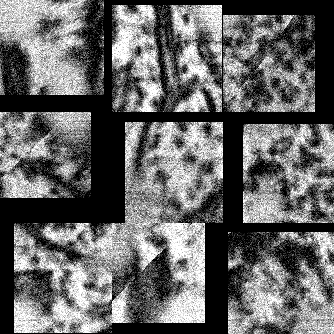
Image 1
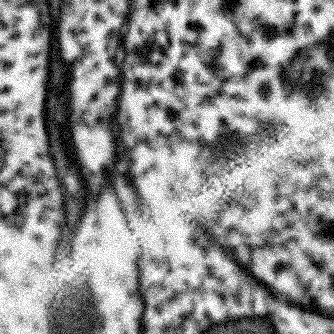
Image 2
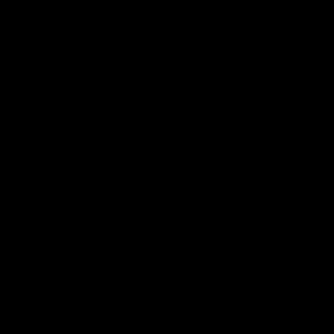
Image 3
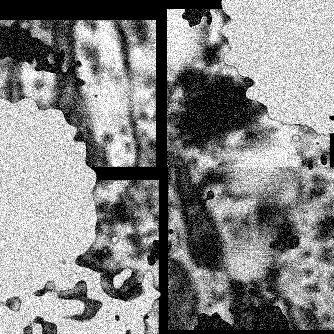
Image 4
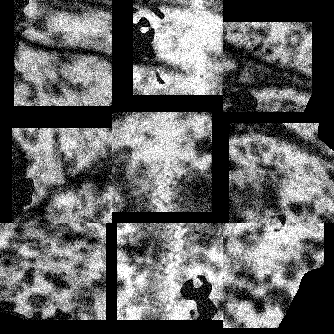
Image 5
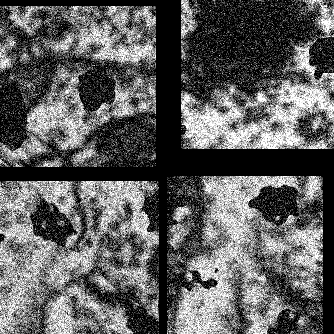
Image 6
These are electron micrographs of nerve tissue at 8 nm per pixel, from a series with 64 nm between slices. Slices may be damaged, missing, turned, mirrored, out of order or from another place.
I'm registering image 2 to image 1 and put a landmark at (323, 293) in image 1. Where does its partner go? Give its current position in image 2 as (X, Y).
(322, 197)

